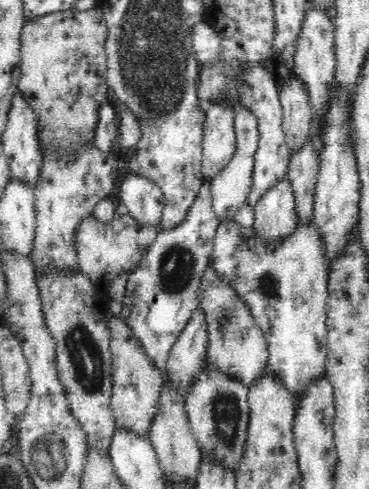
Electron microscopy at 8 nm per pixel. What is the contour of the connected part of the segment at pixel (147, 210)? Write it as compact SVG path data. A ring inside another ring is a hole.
M128 173L120 184L119 194L120 202L127 206L129 215L139 224L161 230L164 198L154 181L136 173Z

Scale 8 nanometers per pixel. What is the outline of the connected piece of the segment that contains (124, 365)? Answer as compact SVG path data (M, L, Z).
M112 316L108 321L108 328L110 329L113 372L110 408L116 419L116 426L148 437L147 434L157 412L158 399L163 387L163 373L151 364L142 350L138 337L134 336L122 316Z

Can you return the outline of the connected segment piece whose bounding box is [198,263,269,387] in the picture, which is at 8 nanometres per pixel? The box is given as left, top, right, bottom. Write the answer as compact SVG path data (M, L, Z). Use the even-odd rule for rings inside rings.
M212 263L206 267L202 275L198 298L198 307L204 311L208 327L206 366L210 369L218 369L251 387L268 367L269 352L264 331L258 326L243 299L230 287L226 279L218 275Z

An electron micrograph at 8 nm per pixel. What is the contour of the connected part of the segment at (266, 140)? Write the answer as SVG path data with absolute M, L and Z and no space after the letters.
M262 63L250 65L247 69L244 69L240 85L242 85L238 90L240 104L258 118L259 148L254 158L253 184L247 196L247 202L255 208L254 205L259 201L259 198L264 196L274 183L287 176L291 153L283 131L283 111L280 94L270 66L262 65Z

